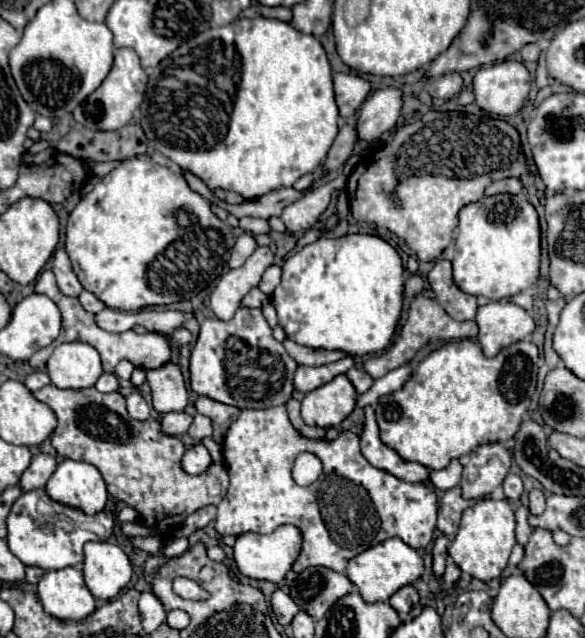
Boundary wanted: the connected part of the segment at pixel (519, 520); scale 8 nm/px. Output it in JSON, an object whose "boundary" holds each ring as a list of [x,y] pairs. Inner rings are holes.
{"boundary":[[[520,504],[516,508],[516,538],[518,538],[518,544],[524,546],[528,542],[530,534],[532,534],[532,528],[528,524],[528,508]]]}

